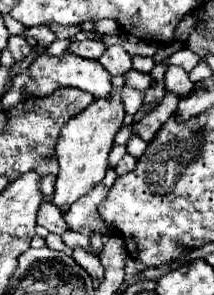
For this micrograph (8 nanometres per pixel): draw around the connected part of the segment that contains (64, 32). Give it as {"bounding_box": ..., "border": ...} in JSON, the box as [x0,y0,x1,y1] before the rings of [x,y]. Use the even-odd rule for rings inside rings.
{"bounding_box":[48,24,80,38],"border":[[[48,24],[48,28],[56,34],[56,38],[72,38],[80,30],[78,26],[58,26],[58,24]]]}

